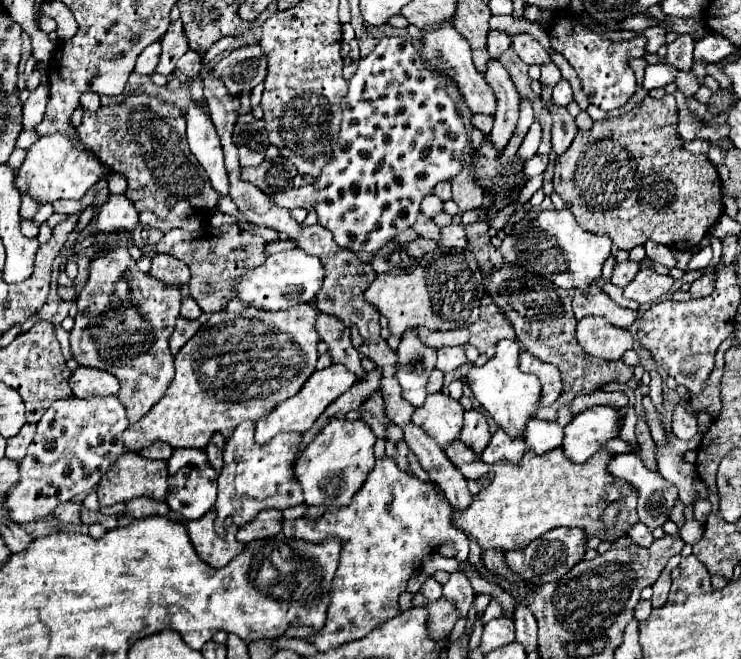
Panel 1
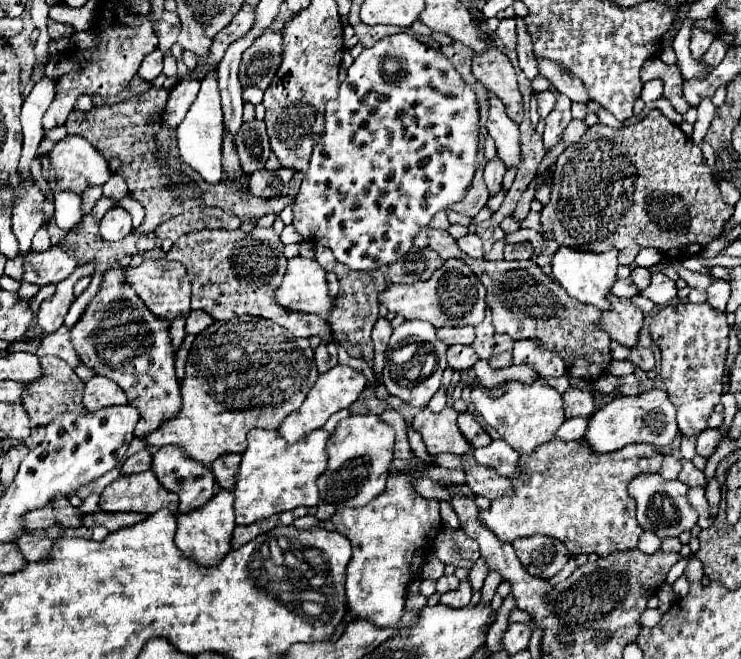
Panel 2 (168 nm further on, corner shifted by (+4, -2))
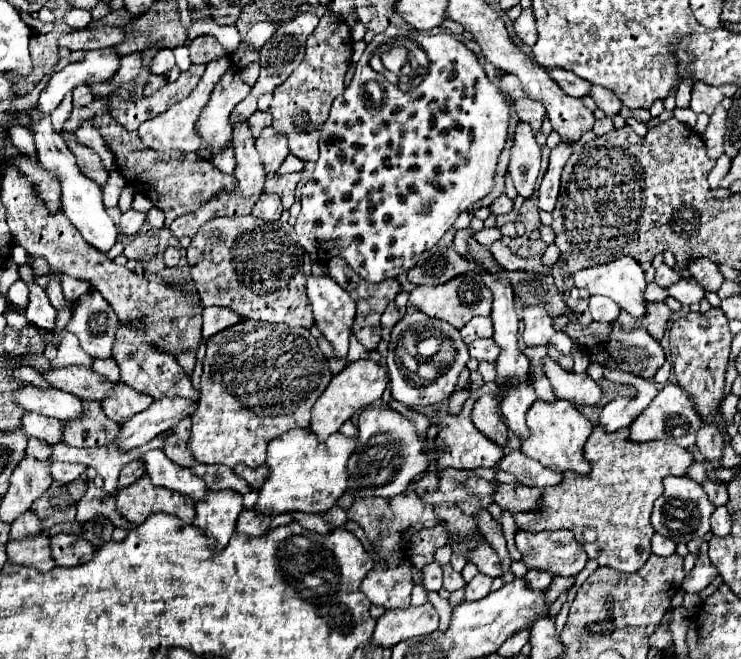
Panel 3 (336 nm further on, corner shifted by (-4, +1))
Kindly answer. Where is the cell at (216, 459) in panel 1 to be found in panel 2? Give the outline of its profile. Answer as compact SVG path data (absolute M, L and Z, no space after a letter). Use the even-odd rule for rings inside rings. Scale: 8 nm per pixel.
M222 455L220 459L216 459L212 463L212 473L216 477L216 483L222 489L232 489L234 473L238 469L238 463L240 463L240 455Z

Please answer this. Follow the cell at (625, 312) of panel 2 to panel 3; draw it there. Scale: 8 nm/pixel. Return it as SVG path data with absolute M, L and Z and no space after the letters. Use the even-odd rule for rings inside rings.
M650 302L646 304L646 316L644 318L632 318L626 312L622 312L618 316L618 322L626 328L626 330L634 330L634 328L646 328L658 342L662 340L668 322L672 318L672 310L664 304L664 302Z

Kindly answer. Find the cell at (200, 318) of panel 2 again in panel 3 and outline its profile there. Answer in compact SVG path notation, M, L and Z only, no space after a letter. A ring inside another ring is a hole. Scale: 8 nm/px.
M220 306L204 308L202 318L204 318L204 326L202 326L202 338L204 340L208 340L216 332L222 332L222 330L226 330L226 328L244 320L240 314L232 312L230 308L220 308Z

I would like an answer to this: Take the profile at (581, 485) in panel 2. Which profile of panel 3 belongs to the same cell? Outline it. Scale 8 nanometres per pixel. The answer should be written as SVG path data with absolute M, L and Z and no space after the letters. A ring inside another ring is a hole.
M596 426L594 432L590 434L586 442L586 460L592 462L592 472L586 476L574 474L574 472L564 472L564 480L558 486L544 488L542 496L542 508L536 512L518 512L514 514L514 520L520 530L530 530L530 532L542 532L542 530L572 530L576 534L576 540L584 546L588 552L588 558L596 560L598 566L610 566L620 572L636 572L644 566L648 556L652 554L650 550L650 540L652 540L652 526L650 526L650 512L654 508L656 498L664 492L662 480L668 474L674 476L686 476L688 466L692 466L696 460L694 456L676 444L666 444L666 442L632 442L628 440L628 428L616 430L616 432L604 432L604 428Z

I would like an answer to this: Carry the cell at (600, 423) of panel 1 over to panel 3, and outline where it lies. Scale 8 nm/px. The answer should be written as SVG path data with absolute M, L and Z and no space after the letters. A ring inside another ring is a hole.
M666 384L660 390L660 394L652 400L652 404L630 424L630 440L662 440L684 448L692 448L696 444L696 432L700 426L704 426L704 418L696 412L696 406L692 406L692 398L688 396L688 392L684 392L684 388L680 388L678 384Z

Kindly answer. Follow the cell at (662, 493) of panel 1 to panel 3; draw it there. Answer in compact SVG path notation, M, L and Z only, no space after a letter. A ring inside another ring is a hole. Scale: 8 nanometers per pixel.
M668 476L664 480L664 488L666 488L664 494L656 500L652 516L650 516L652 528L658 534L662 534L664 538L674 540L676 544L680 544L680 542L688 544L692 538L696 538L696 536L702 538L704 534L708 534L710 532L710 516L716 510L716 506L710 504L702 486L696 484L694 480L690 480L688 476Z

